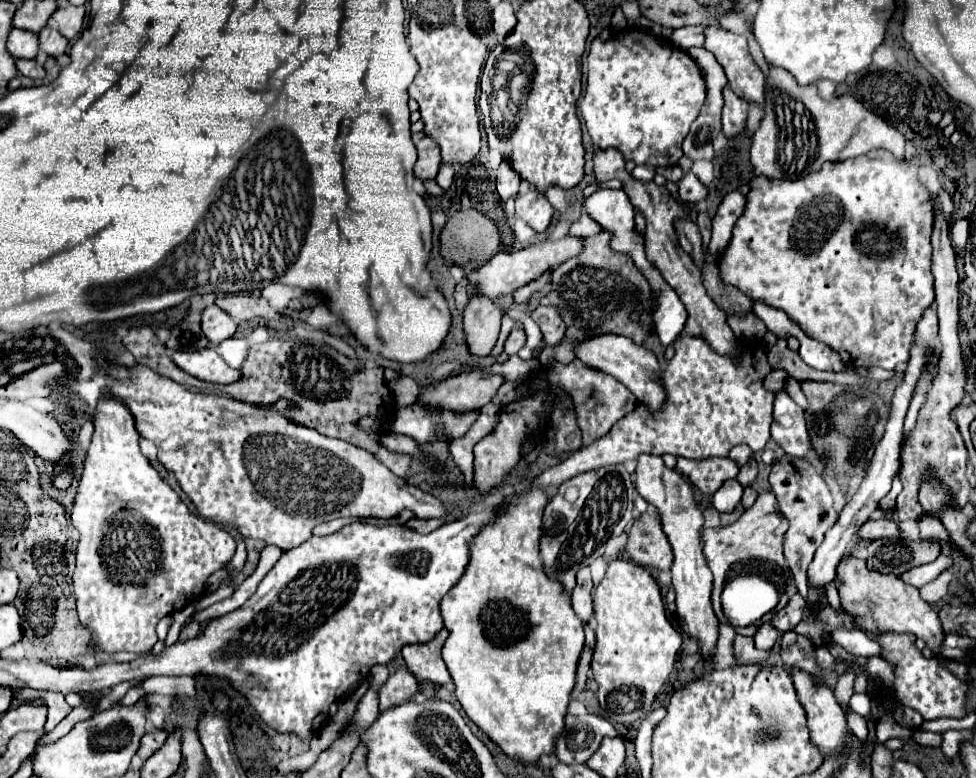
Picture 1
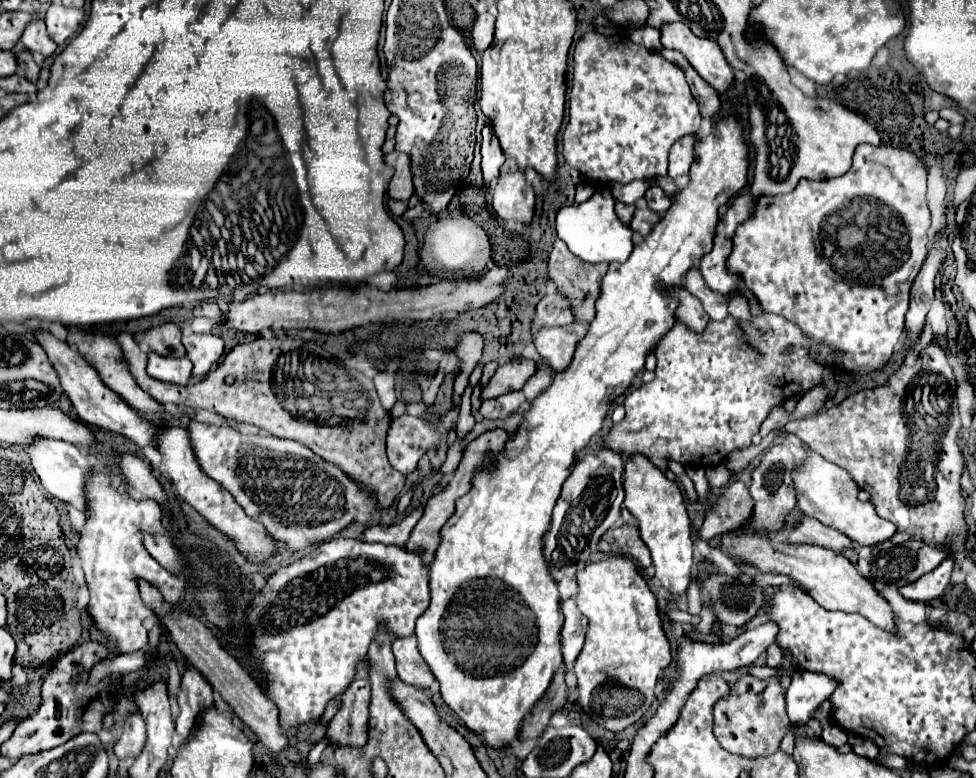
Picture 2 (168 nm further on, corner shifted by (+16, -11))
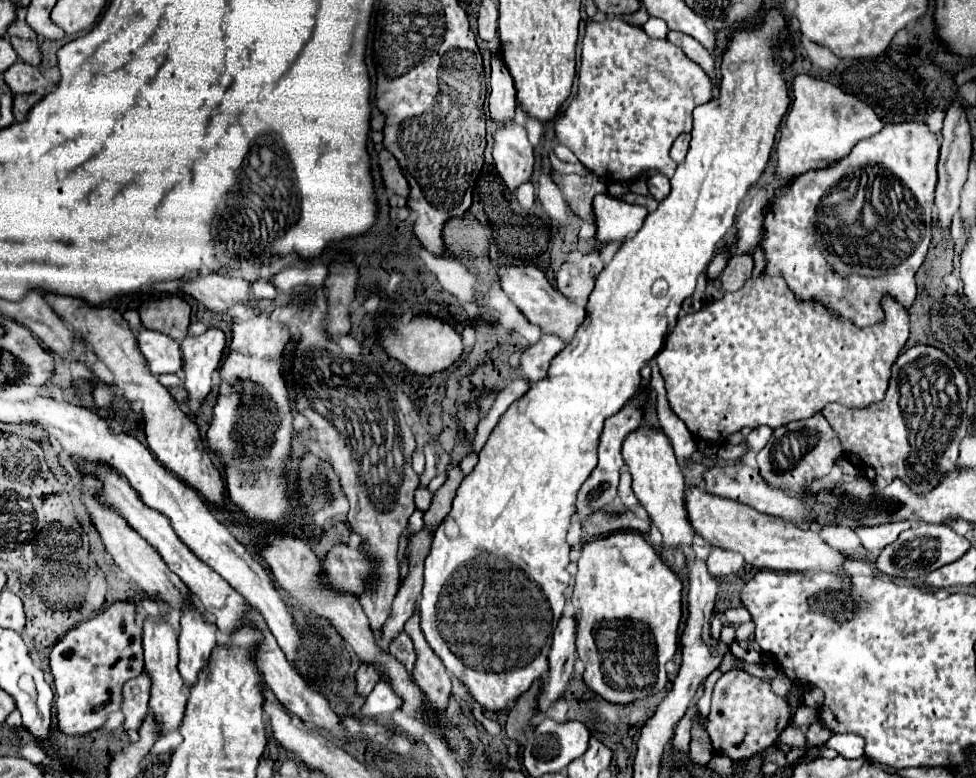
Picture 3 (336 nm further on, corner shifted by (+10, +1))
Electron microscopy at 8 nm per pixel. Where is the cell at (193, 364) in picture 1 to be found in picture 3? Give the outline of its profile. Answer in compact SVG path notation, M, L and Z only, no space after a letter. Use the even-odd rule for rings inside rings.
M144 328L138 334L138 346L146 356L150 372L154 376L168 374L168 372L174 372L174 374L182 372L182 348L170 336Z

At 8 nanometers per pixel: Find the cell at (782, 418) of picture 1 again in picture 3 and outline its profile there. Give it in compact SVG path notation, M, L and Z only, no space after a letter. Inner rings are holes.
M900 520L900 522L890 522L890 524L880 524L880 526L870 526L870 528L856 528L856 534L862 540L862 546L870 552L880 552L884 546L892 544L902 530L912 528L910 520Z

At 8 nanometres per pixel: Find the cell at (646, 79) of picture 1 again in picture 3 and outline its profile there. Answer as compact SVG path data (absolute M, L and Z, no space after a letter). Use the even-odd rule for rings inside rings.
M608 18L604 22L590 20L582 40L578 94L564 116L554 120L556 138L576 154L586 170L608 182L630 182L652 168L676 168L674 160L670 160L670 148L678 134L692 130L692 110L712 100L710 90L712 82L702 68L668 40L652 40L640 26L632 26L622 18Z

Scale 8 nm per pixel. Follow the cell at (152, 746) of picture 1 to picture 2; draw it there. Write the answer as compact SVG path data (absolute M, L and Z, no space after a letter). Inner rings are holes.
M132 712L128 714L126 722L124 722L124 732L120 736L120 740L114 744L114 752L120 760L128 758L128 756L138 756L142 746L146 740L146 726L144 720L140 716L140 712Z

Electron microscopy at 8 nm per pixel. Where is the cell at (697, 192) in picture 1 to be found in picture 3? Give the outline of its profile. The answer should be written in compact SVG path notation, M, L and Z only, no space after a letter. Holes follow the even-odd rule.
M654 174L648 178L648 190L660 202L670 194L670 180L664 174Z

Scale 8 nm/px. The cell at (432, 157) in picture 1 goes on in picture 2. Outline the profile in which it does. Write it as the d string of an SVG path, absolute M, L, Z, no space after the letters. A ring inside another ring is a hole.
M390 152L384 156L384 162L394 168L394 176L388 186L388 196L392 200L408 202L414 192L412 176L410 176L410 156L404 156L402 152Z

